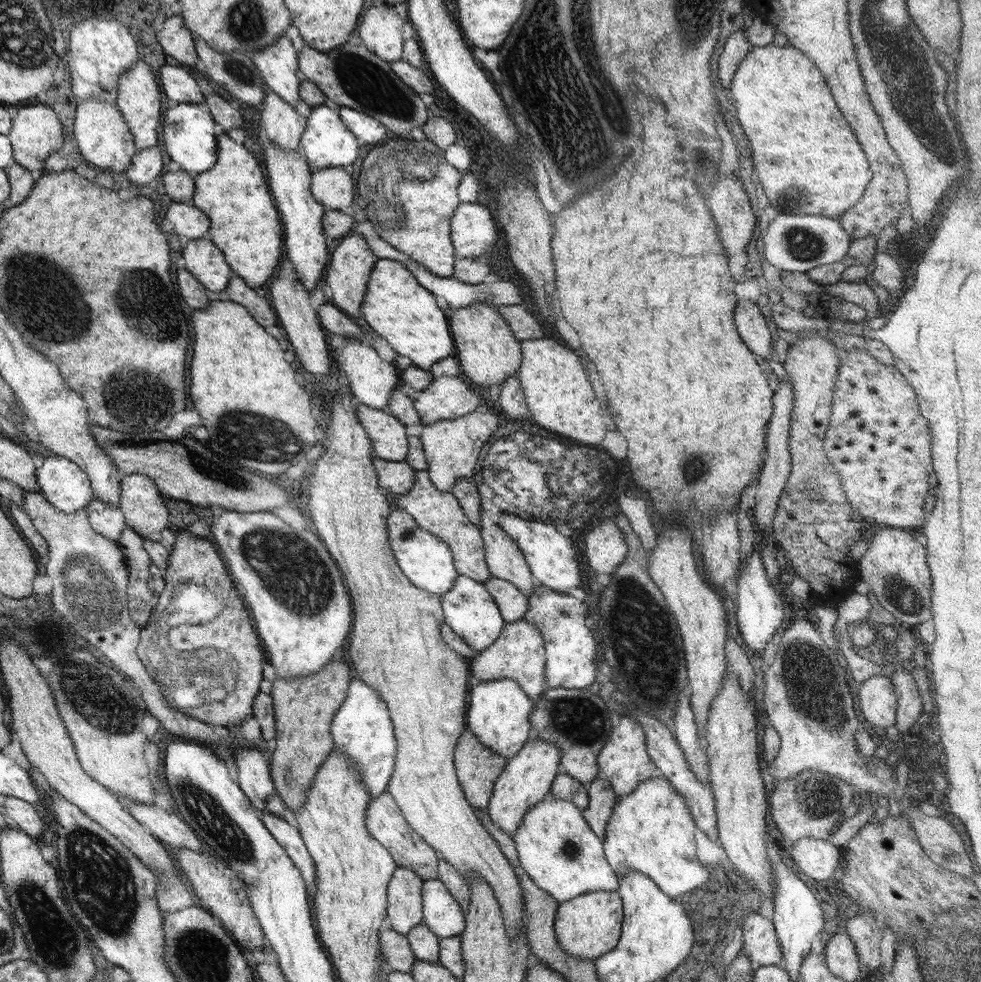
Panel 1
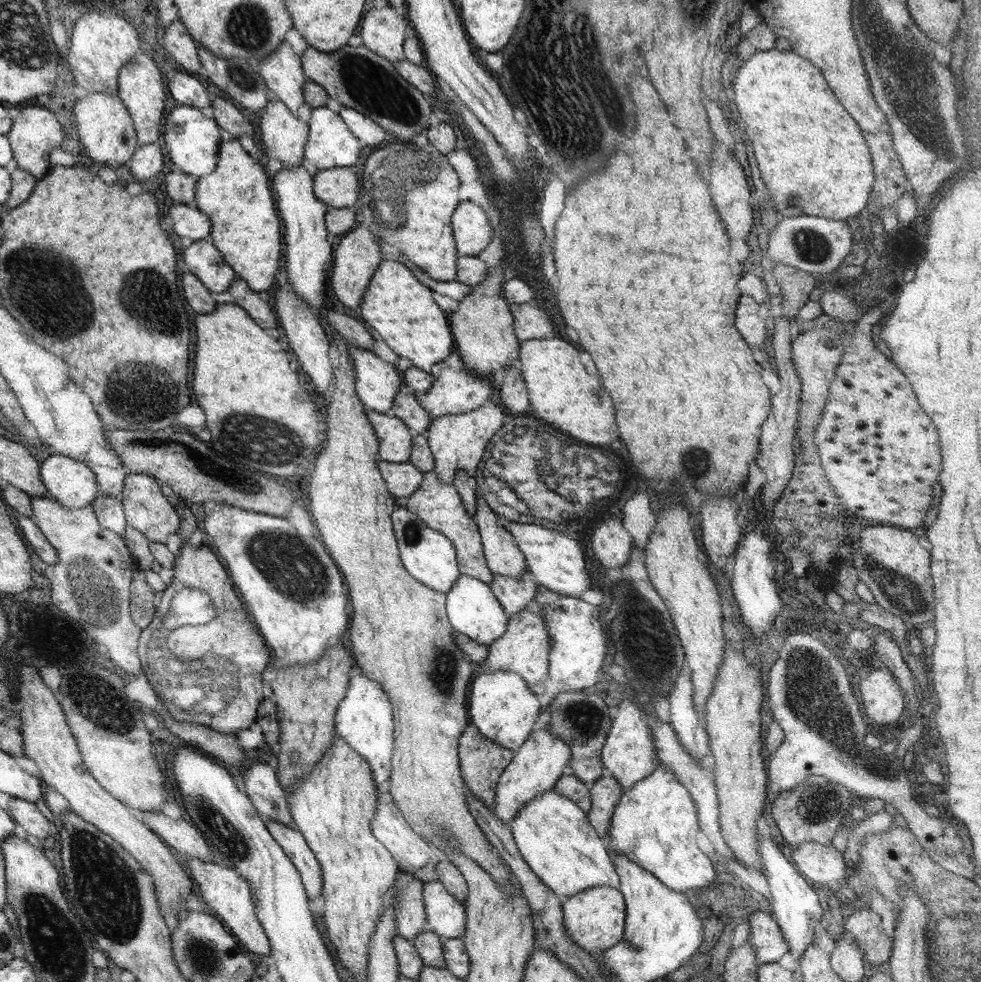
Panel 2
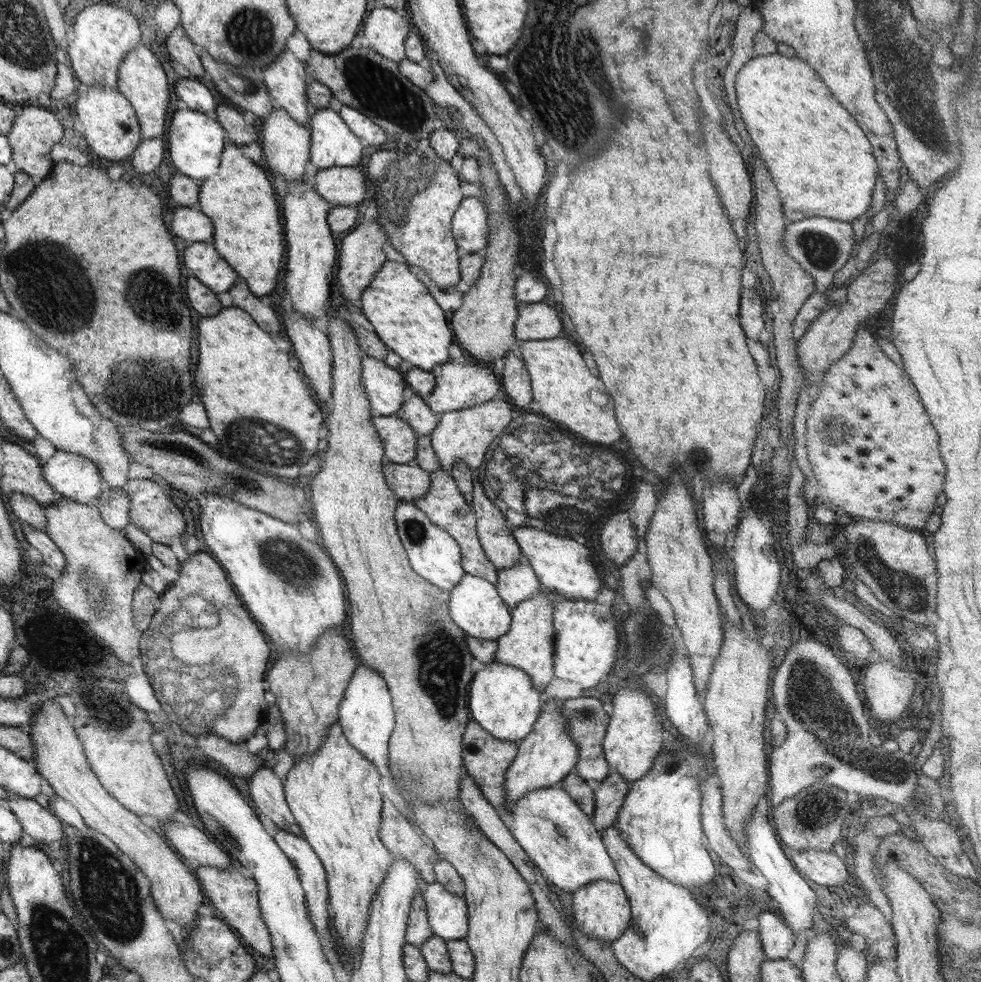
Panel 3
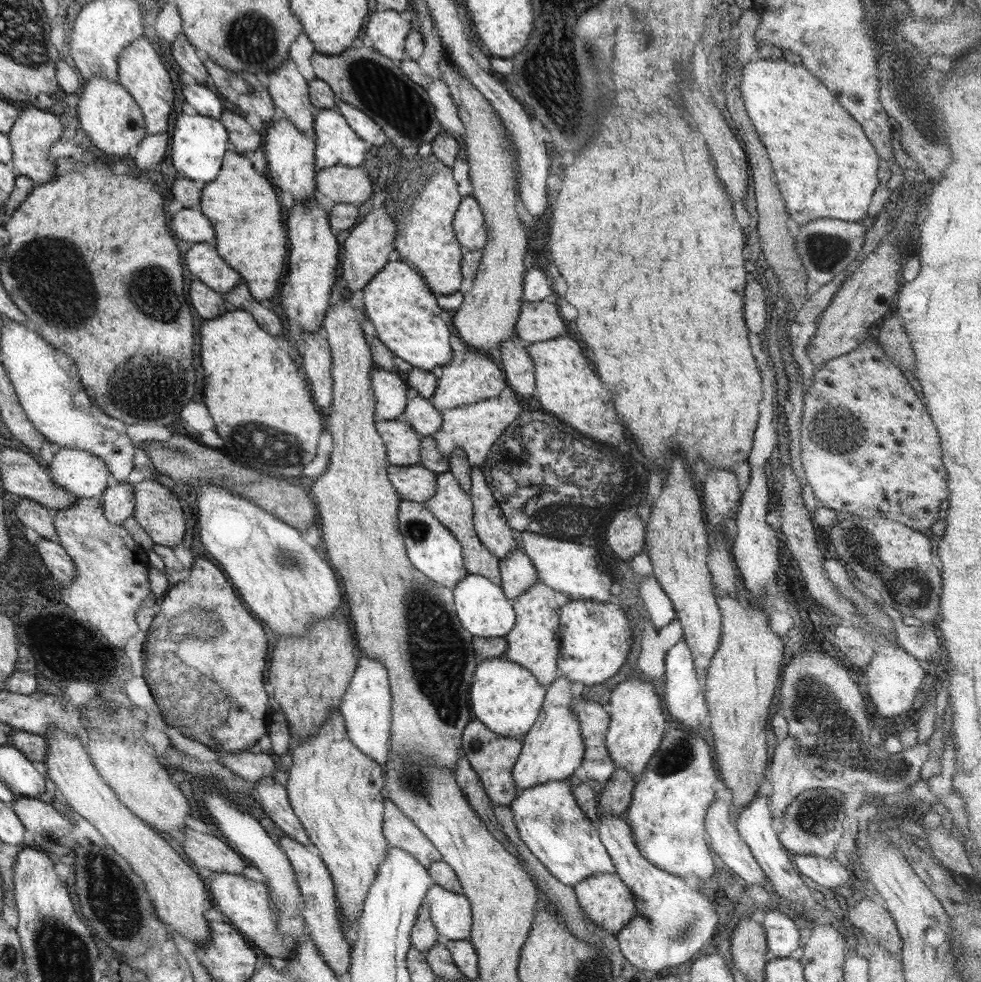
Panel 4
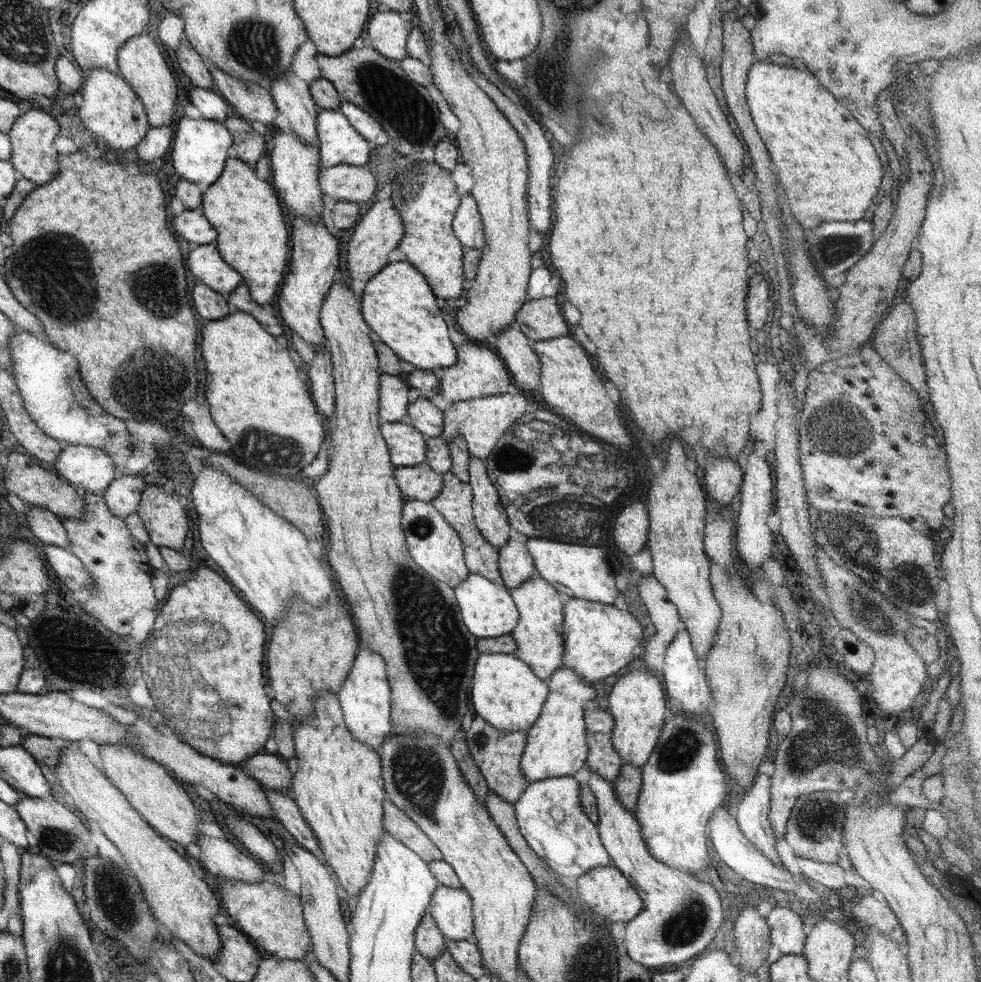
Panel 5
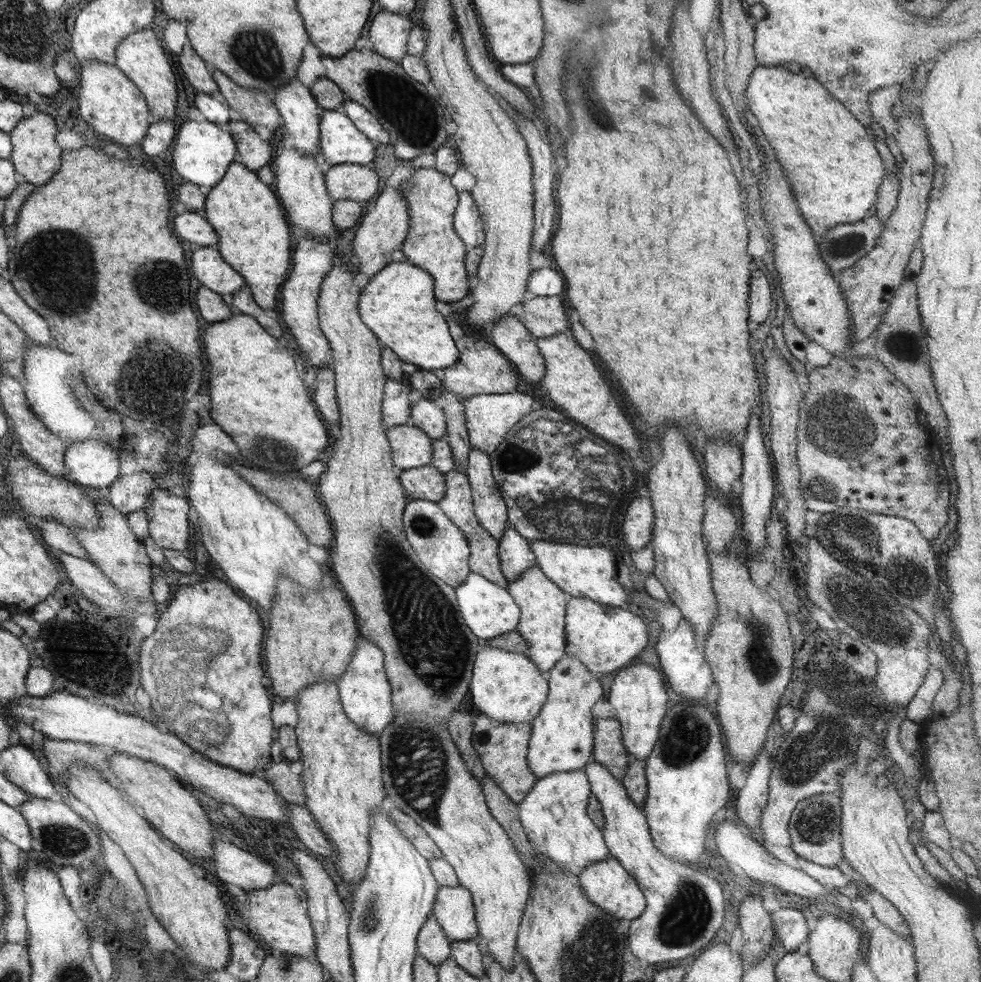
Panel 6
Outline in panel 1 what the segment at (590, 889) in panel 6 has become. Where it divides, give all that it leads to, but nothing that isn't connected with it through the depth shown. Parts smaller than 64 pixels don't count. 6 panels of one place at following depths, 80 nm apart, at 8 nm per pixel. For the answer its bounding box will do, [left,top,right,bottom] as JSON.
[554,890,623,960]

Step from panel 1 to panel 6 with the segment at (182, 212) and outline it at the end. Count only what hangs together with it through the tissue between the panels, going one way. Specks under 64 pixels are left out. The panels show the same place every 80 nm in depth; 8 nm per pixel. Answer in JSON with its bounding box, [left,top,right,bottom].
[172,212,218,246]

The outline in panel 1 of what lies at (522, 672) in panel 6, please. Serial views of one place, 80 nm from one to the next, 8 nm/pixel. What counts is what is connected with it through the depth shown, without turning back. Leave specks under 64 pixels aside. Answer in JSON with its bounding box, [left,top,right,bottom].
[466,678,535,761]

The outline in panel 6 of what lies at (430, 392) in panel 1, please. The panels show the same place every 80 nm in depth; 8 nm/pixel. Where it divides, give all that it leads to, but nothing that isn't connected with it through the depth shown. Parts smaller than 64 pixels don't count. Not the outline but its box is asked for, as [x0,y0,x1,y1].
[443,336,520,398]

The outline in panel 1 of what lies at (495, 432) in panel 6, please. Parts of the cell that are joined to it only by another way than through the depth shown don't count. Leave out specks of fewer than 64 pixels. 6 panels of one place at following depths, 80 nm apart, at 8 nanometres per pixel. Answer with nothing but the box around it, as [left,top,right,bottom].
[419,407,502,492]

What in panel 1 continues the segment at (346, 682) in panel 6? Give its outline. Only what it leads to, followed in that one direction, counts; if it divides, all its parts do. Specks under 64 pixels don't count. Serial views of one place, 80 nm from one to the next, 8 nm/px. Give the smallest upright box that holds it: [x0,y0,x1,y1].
[330,677,397,799]

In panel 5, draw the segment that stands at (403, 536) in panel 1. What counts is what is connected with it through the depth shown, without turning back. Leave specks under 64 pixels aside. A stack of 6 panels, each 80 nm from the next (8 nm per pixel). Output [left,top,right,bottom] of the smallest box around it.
[402,500,470,588]

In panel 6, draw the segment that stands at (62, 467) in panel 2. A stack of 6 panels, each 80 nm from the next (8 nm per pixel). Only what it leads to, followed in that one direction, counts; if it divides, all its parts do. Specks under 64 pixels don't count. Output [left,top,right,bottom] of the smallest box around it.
[66,439,120,488]

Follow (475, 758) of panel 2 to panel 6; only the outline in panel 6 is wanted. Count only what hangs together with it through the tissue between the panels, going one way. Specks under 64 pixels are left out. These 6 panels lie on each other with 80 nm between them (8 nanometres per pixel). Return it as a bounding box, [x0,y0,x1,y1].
[472,713,538,804]

